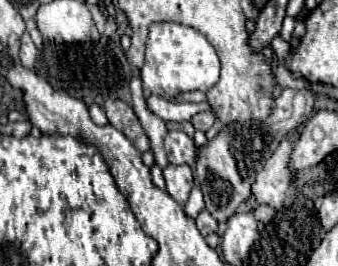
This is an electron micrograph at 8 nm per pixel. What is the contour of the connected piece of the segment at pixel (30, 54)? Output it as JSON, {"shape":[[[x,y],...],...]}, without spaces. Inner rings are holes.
{"shape":[[[25,32],[23,38],[21,38],[21,50],[19,50],[19,58],[21,58],[21,64],[25,68],[33,68],[35,64],[35,58],[37,58],[37,48],[31,40],[31,36]]]}

